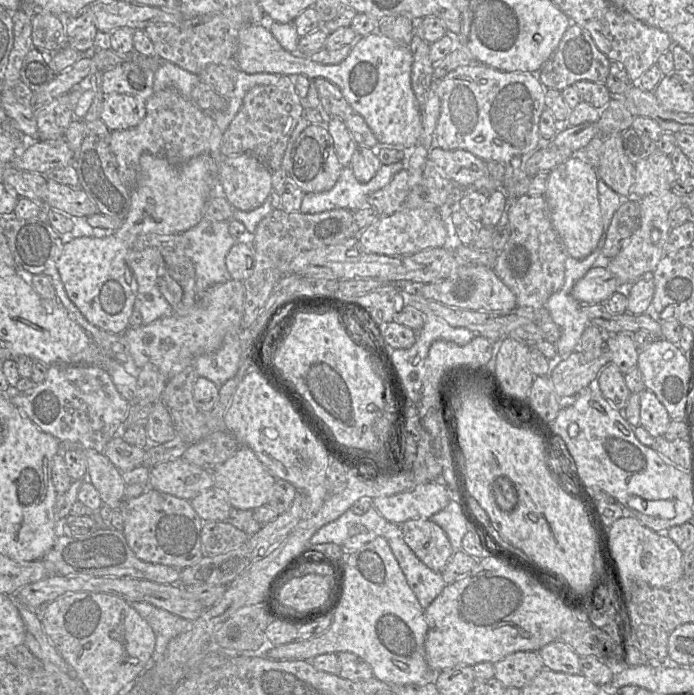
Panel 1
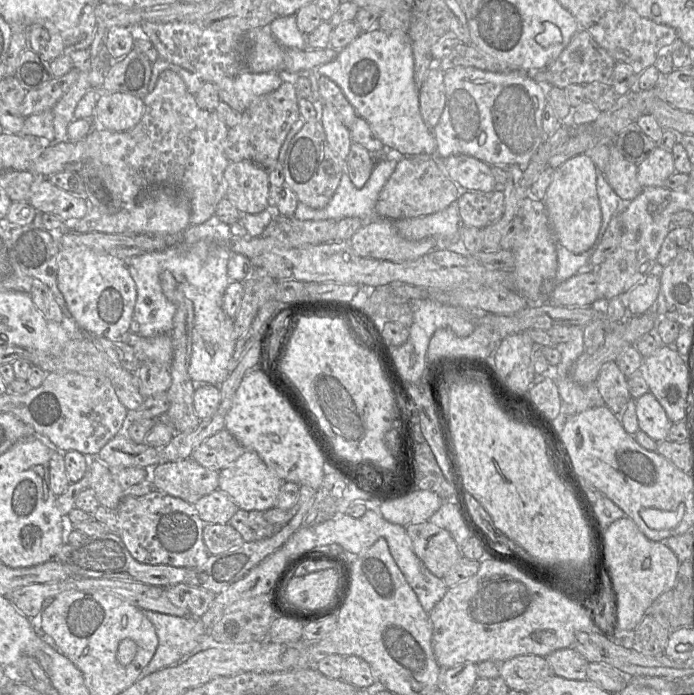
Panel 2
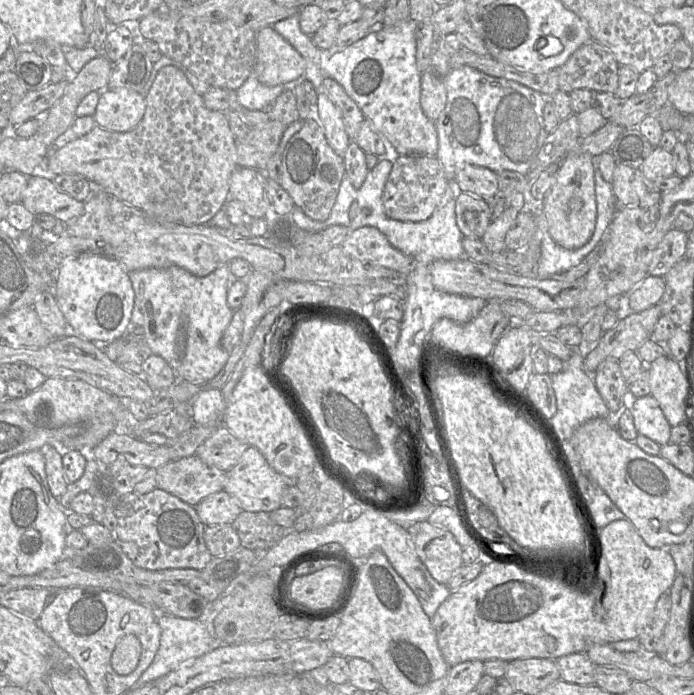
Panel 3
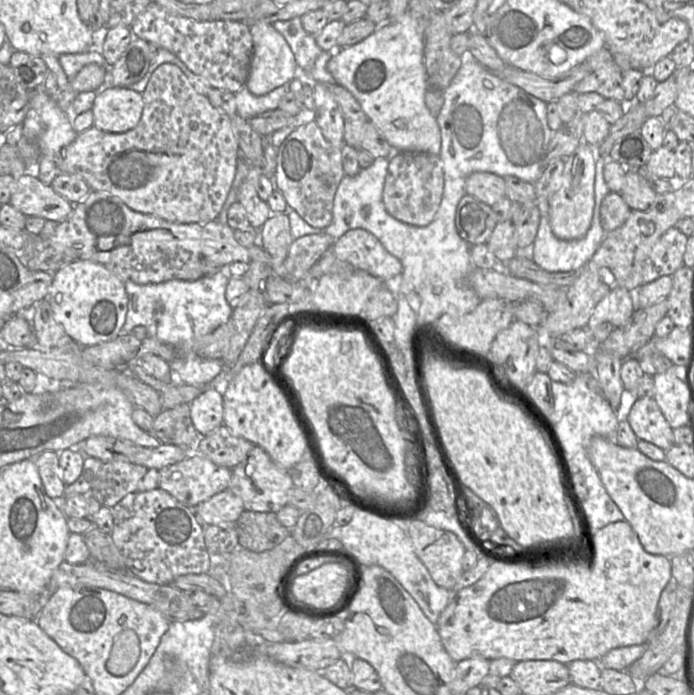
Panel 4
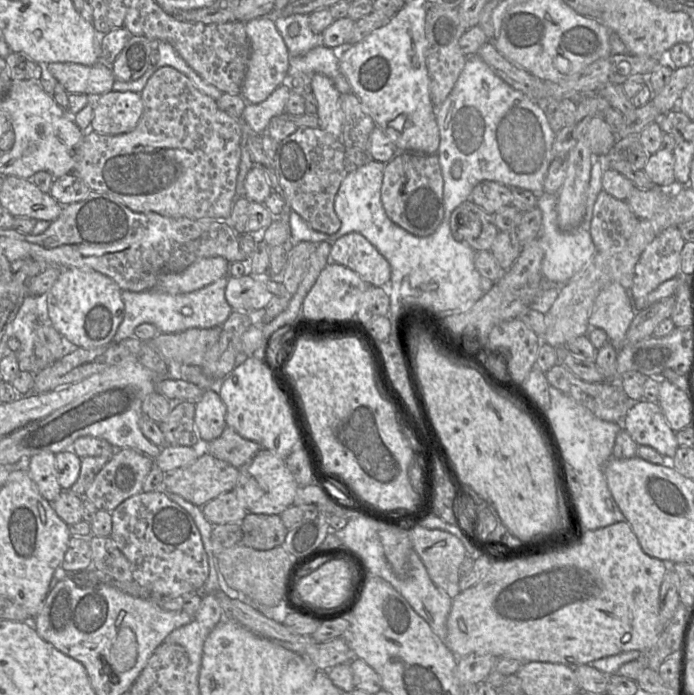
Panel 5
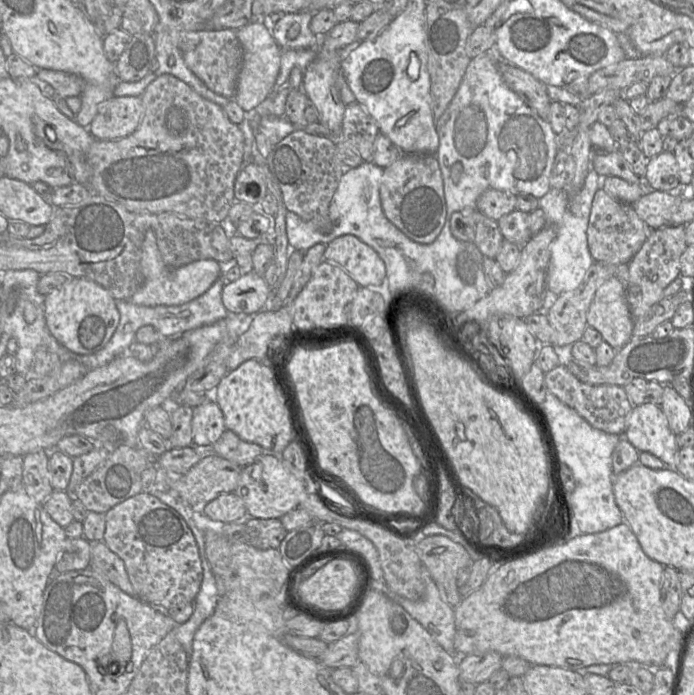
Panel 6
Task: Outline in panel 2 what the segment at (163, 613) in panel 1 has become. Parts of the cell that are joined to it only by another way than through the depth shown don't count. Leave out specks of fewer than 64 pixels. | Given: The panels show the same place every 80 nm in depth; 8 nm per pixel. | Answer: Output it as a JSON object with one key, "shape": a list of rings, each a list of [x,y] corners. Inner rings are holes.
{"shape":[[[145,610],[144,613],[145,613],[146,617],[151,621],[151,623],[155,627],[156,634],[158,637],[158,646],[157,646],[156,652],[155,652],[154,656],[152,657],[151,661],[142,670],[142,672],[140,674],[140,678],[147,677],[148,675],[155,673],[158,670],[178,664],[179,662],[183,661],[184,659],[190,657],[191,655],[193,655],[199,651],[206,650],[209,648],[216,648],[220,645],[237,645],[237,644],[220,644],[220,643],[217,643],[216,641],[214,641],[211,638],[210,630],[205,629],[200,618],[194,618],[191,616],[178,617],[178,616],[174,616],[174,615],[162,614],[162,613],[158,613],[158,612],[147,611],[147,610]]]}

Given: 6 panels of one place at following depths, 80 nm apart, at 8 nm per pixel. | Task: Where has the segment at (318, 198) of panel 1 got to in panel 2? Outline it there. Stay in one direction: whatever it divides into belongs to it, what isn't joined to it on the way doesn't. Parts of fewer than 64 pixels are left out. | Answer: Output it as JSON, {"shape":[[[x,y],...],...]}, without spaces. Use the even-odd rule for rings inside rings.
{"shape":[[[385,160],[376,164],[369,180],[361,189],[358,189],[354,186],[349,175],[344,171],[332,199],[324,208],[313,209],[299,202],[293,217],[303,221],[319,221],[327,219],[340,220],[348,217],[358,217],[364,221],[369,221],[376,218],[375,206],[378,196],[393,172],[395,171],[398,162],[399,161],[395,160]]]}

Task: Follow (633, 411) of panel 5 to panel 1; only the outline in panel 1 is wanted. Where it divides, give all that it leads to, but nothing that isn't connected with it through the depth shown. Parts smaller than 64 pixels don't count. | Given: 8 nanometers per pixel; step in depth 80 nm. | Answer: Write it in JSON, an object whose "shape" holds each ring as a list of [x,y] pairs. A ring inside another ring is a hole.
{"shape":[[[645,389],[640,393],[640,426],[653,438],[664,436],[671,419],[656,395]]]}

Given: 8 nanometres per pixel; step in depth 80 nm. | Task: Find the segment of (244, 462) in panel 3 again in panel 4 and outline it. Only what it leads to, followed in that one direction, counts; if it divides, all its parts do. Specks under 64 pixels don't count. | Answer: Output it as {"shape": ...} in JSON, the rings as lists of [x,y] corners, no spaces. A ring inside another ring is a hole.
{"shape":[[[254,446],[246,459],[231,469],[229,490],[240,497],[244,509],[277,513],[288,504],[288,491],[294,486],[289,470],[277,465],[260,446]]]}

